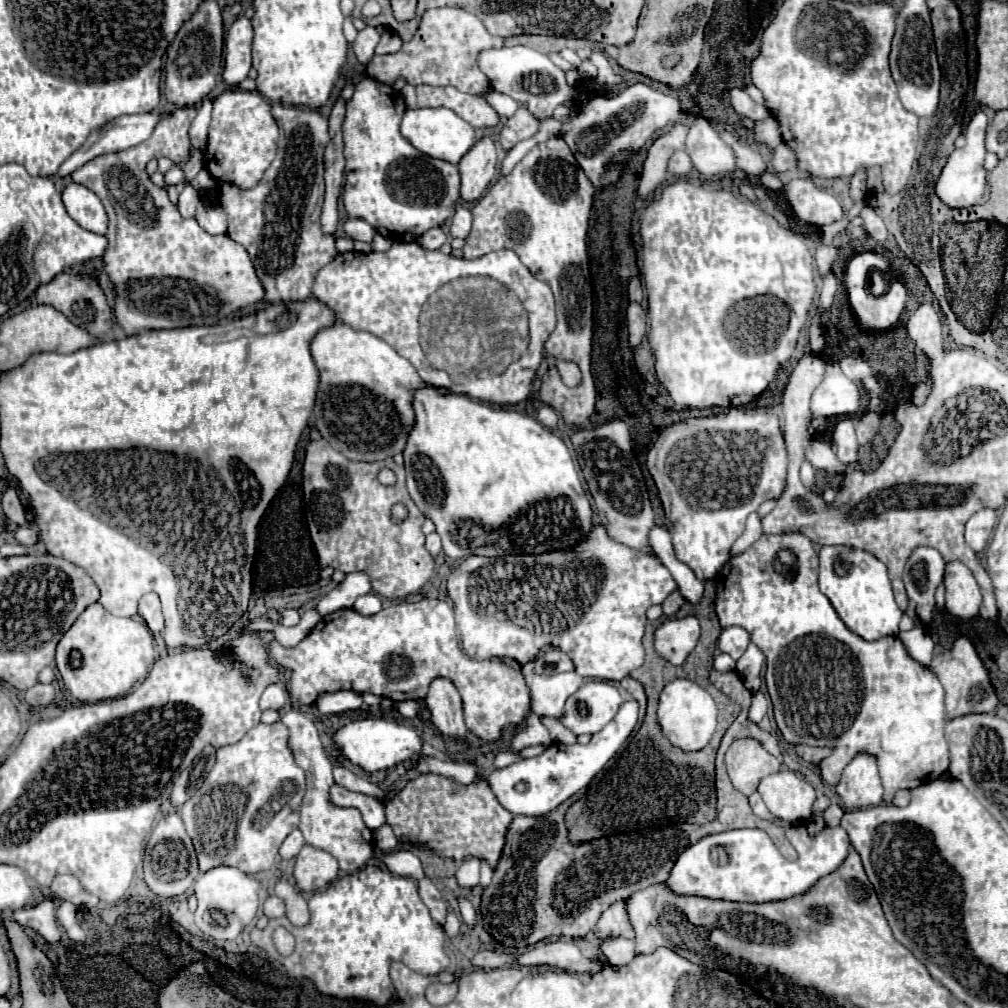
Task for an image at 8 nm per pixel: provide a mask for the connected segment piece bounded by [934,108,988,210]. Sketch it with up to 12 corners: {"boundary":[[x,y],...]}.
{"boundary":[[976,110],[934,192],[950,208],[982,202],[986,114]]}

